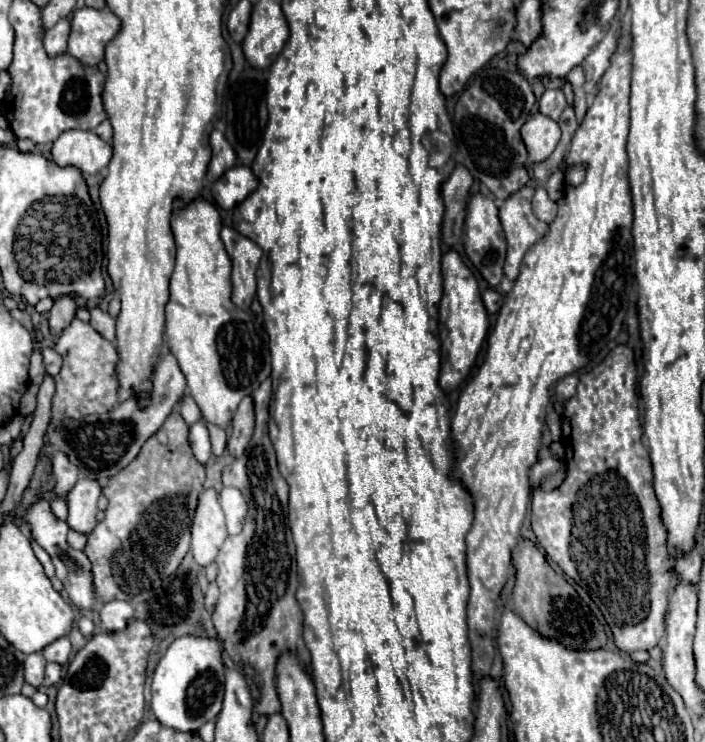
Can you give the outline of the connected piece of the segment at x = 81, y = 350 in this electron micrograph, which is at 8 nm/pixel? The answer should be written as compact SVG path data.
M73 318L73 322L61 332L55 350L63 358L63 368L55 376L55 396L53 396L53 414L51 420L63 418L83 418L89 414L105 414L115 408L119 398L119 384L115 380L115 364L117 364L117 350L115 346L105 340L91 324Z

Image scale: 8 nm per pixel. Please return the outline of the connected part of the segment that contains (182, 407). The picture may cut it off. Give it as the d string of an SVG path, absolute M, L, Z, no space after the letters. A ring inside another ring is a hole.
M185 394L185 396L181 398L181 402L179 402L179 412L181 412L183 420L185 420L189 426L201 418L201 412L199 412L197 404L193 402L191 394Z

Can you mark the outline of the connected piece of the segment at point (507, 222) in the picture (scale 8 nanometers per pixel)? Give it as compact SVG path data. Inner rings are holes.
M523 186L499 206L499 218L507 242L505 276L509 280L517 278L517 270L527 248L547 232L547 224L537 220L531 210L533 192L535 190L531 186Z

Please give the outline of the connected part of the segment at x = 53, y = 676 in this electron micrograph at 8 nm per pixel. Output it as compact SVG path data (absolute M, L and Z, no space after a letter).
M49 662L47 664L47 670L45 670L45 682L43 682L43 686L53 686L59 680L61 680L61 664Z

